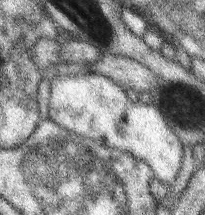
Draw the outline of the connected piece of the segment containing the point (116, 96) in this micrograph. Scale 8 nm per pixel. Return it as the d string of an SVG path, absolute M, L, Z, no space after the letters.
M82 72L50 79L48 118L64 130L89 138L109 149L118 149L150 167L153 179L170 186L181 167L182 144L153 105L131 102L125 91L107 77Z

